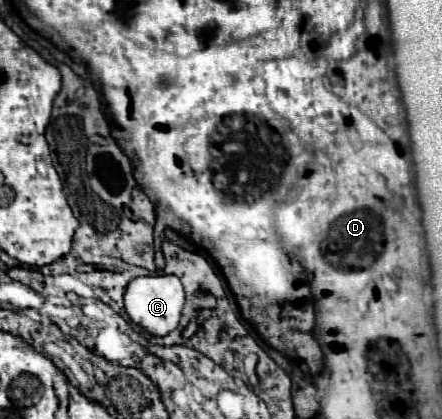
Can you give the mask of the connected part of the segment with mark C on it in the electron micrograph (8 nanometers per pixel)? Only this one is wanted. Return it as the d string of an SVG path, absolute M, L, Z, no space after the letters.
M176 276L134 278L126 286L126 292L124 292L124 310L126 310L126 314L130 316L132 322L142 326L152 336L170 334L180 322L182 306L184 306L184 286L182 286L180 278L176 278Z

